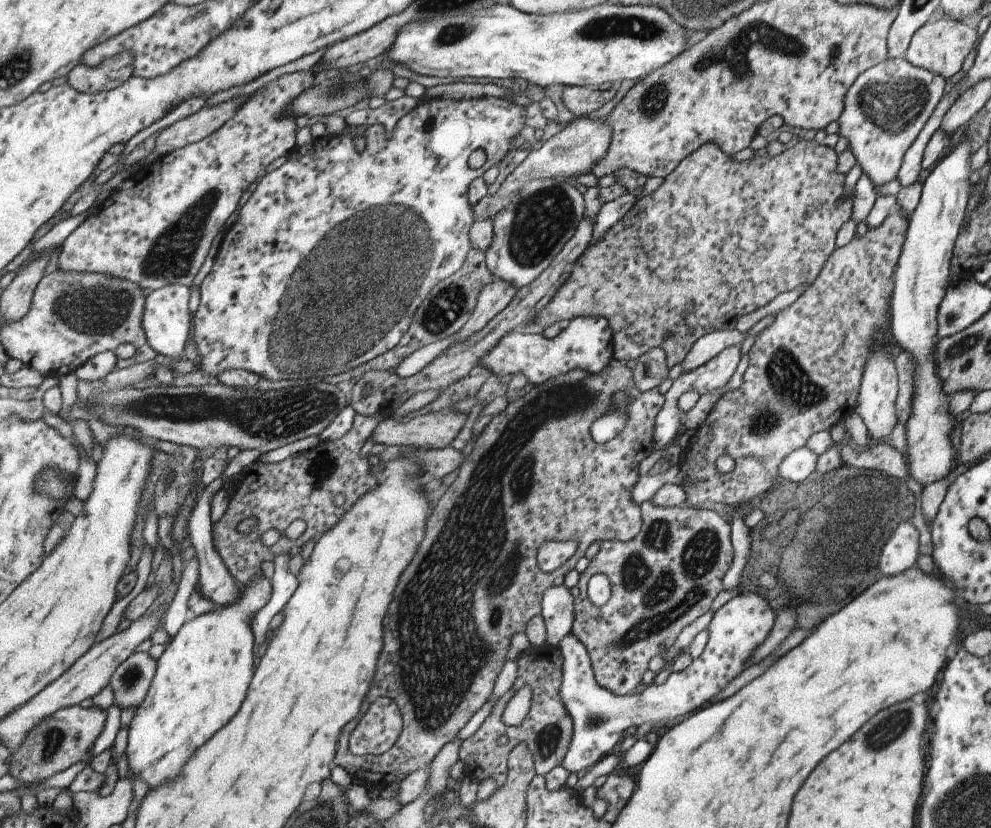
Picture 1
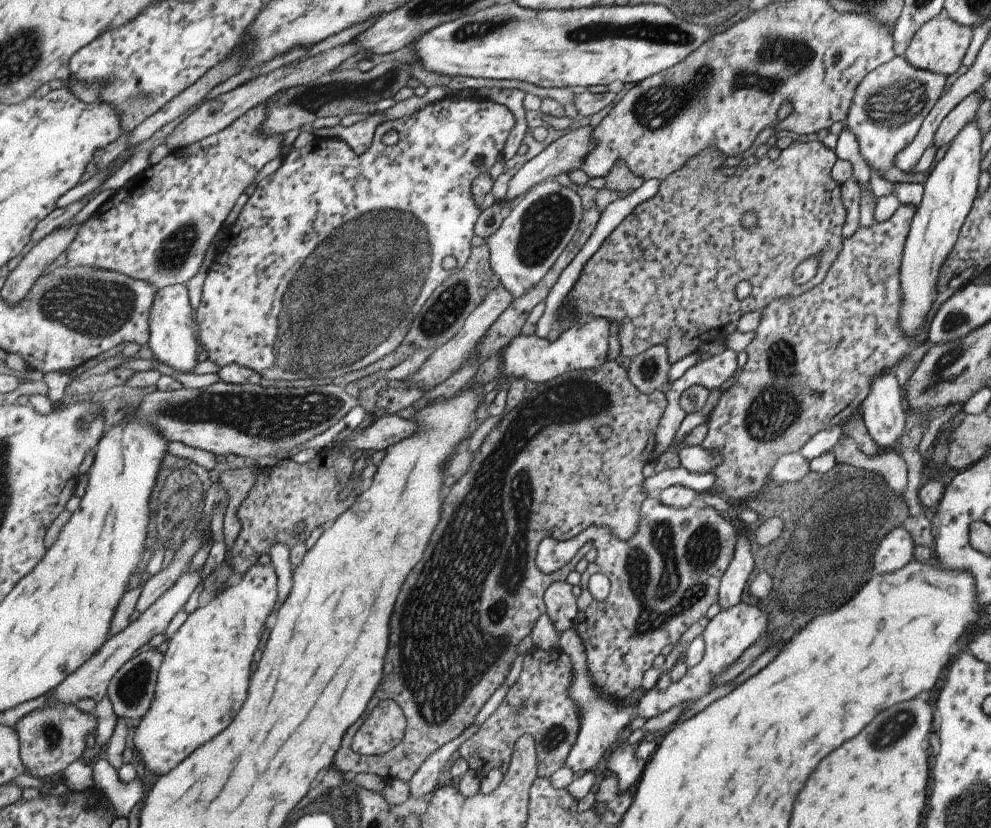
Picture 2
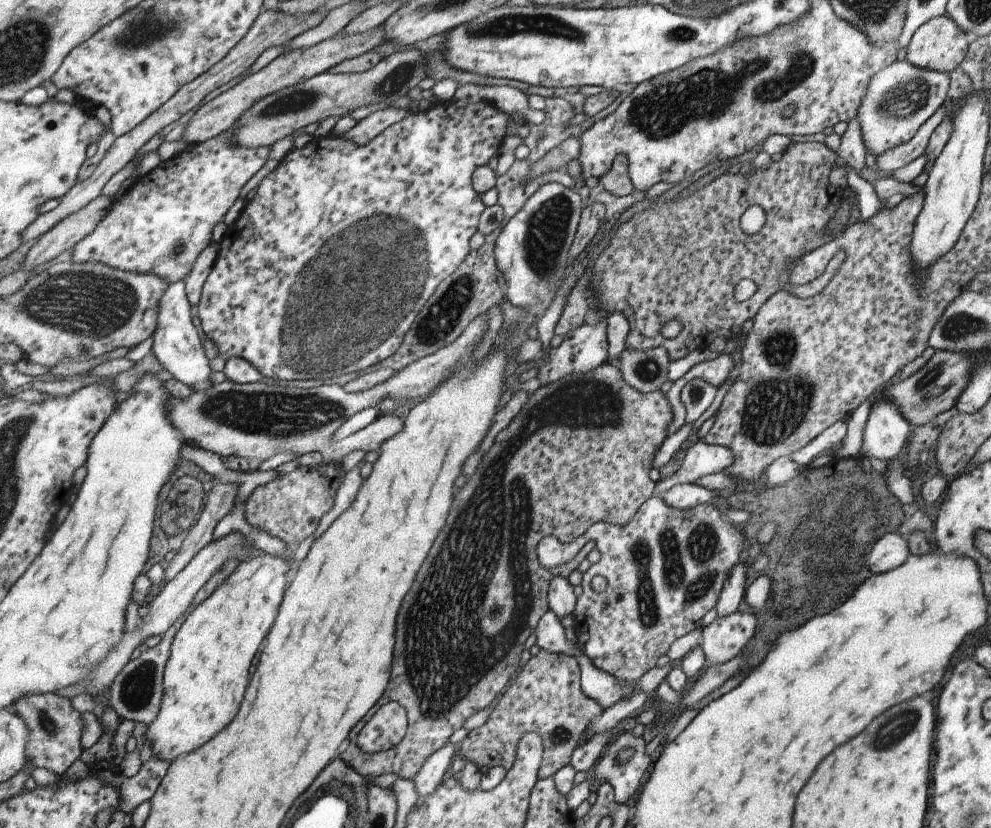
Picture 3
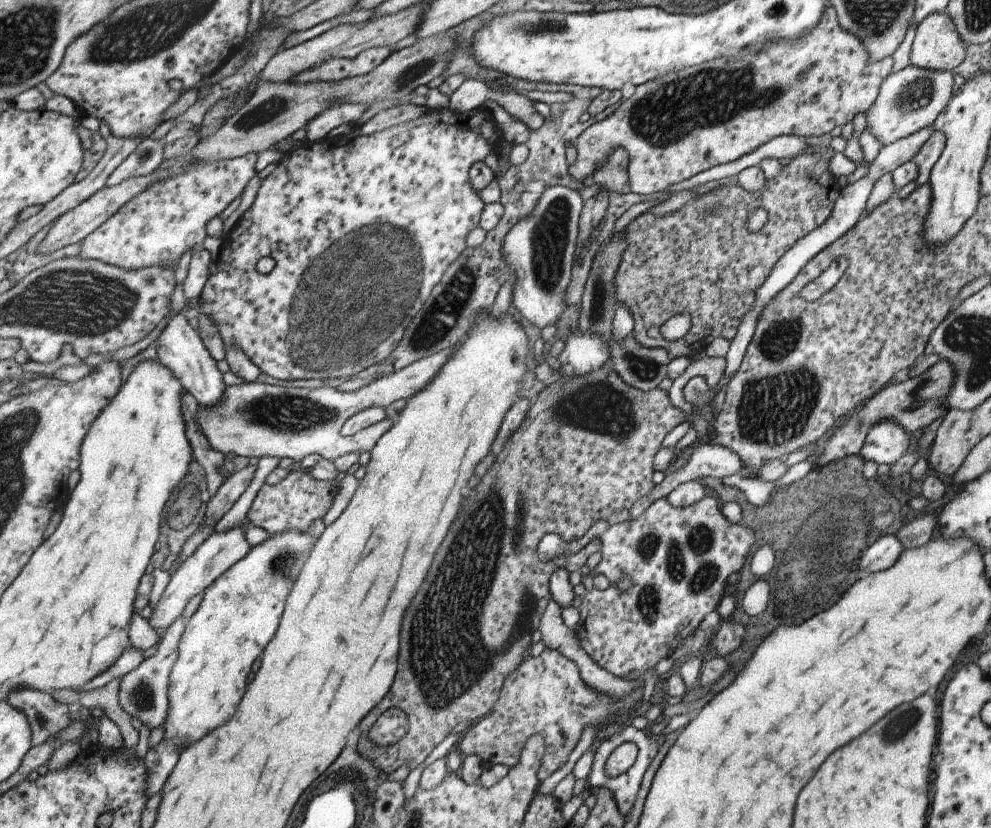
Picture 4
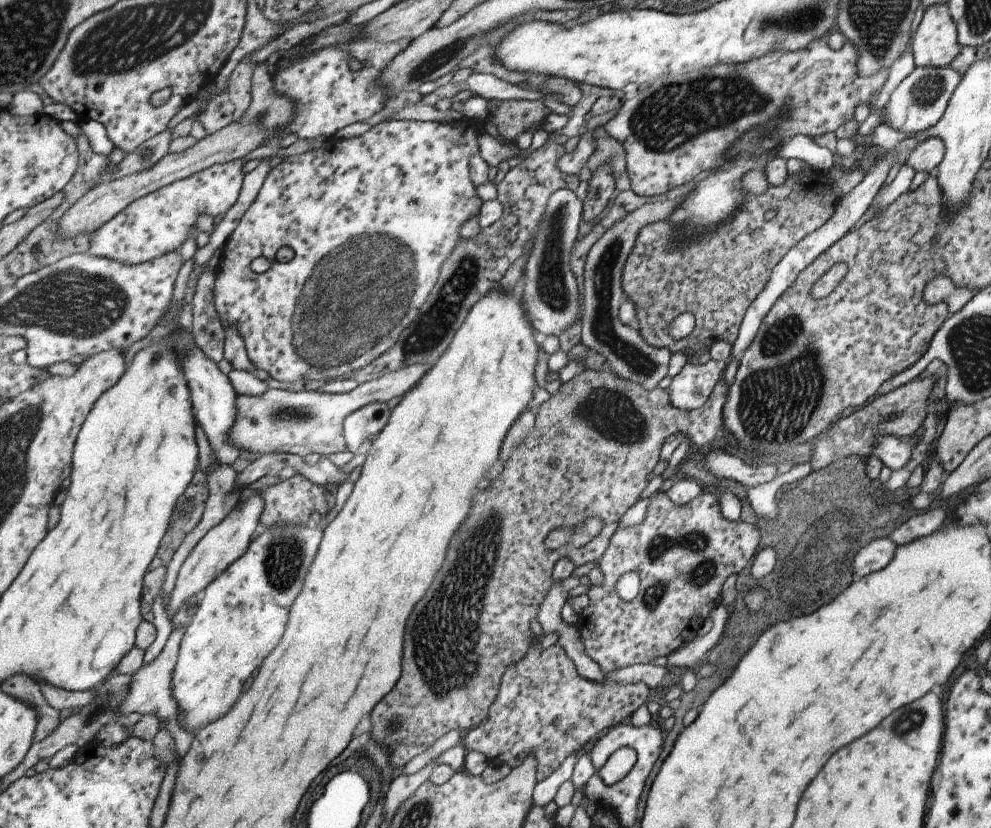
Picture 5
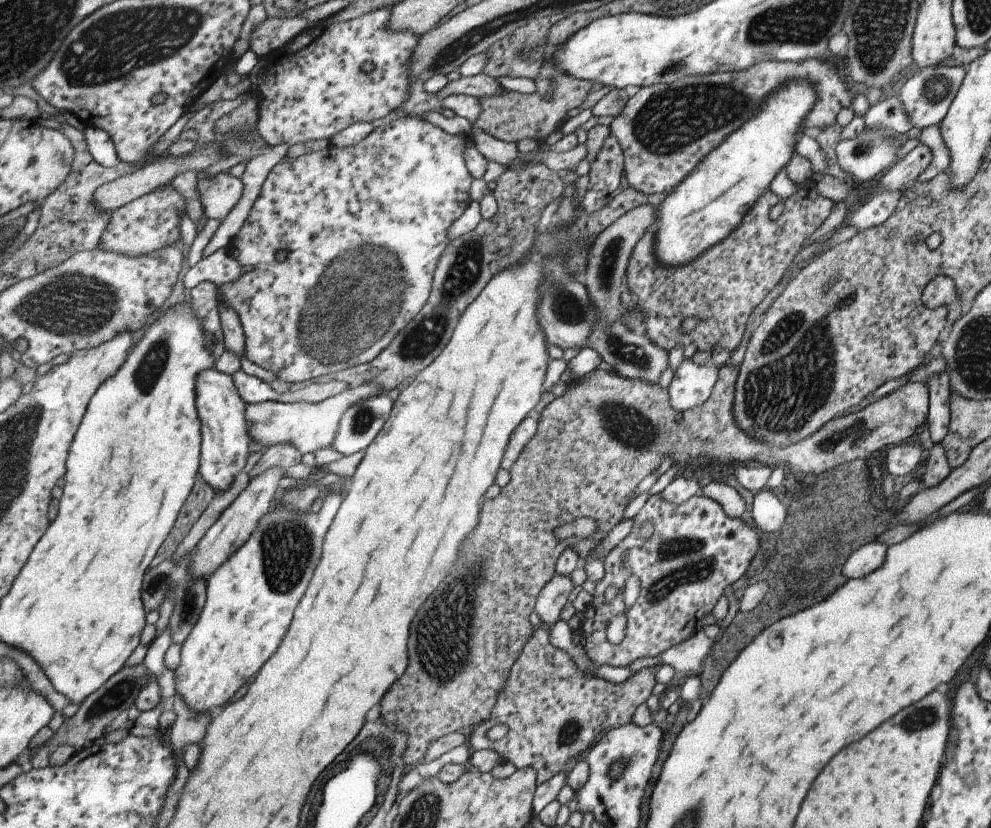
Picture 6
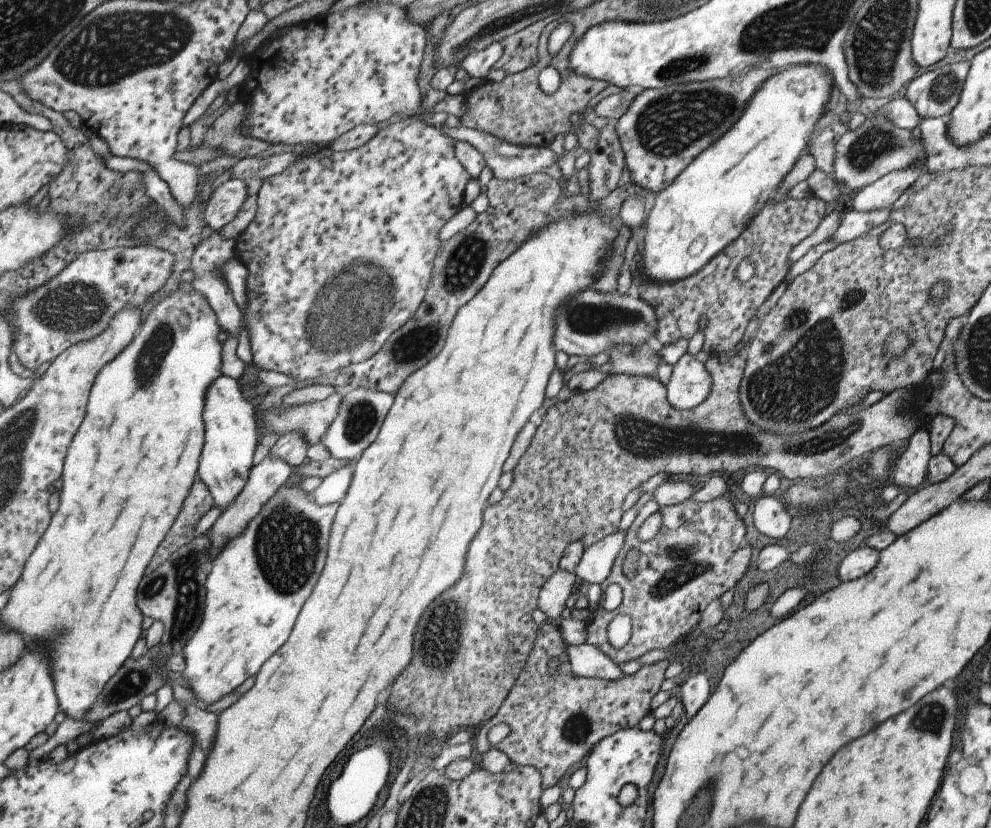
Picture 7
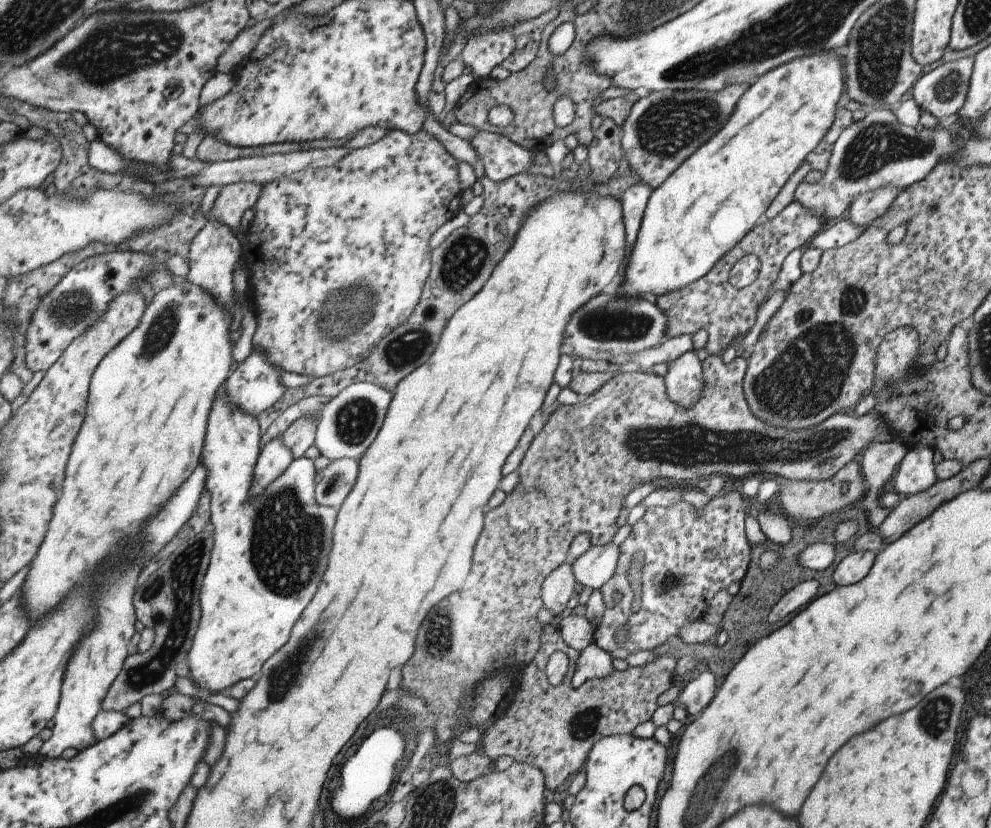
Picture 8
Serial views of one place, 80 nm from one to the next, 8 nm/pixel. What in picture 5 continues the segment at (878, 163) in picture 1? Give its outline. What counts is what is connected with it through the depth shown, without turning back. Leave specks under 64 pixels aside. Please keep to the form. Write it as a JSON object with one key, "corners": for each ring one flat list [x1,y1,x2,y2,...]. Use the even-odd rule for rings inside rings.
{"corners":[[948,66,914,67,889,94,884,105,884,123,901,134,915,134,931,128,943,114,960,78,961,75]]}

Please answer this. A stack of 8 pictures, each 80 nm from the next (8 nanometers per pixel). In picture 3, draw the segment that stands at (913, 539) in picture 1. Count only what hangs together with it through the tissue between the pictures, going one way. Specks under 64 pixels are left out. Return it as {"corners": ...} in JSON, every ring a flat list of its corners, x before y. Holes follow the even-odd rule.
{"corners":[[887,533,876,540,868,554,867,566,869,566,871,574,887,572,887,570,903,564,903,560,909,554,908,542,906,537,899,533]]}

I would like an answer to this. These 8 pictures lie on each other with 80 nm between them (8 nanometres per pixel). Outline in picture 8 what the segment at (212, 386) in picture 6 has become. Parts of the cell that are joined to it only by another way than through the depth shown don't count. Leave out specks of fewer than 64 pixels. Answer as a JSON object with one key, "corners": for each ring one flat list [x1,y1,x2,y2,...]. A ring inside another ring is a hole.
{"corners":[[226,382,216,396,208,428,203,464,208,472,206,488,212,498,214,549,202,586,202,619,188,654,188,666,189,678,196,688,221,693,261,672,263,664,289,642,293,626,315,598,317,586,327,570,339,510,317,500,315,476,318,472,315,462,305,457,295,459,287,472,274,480,261,496,251,496,255,467,262,452,262,427,255,415,230,401]]}

